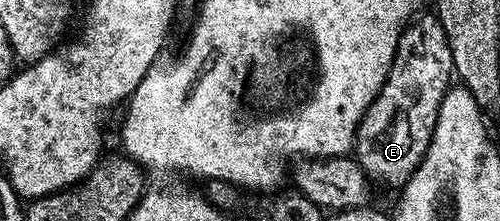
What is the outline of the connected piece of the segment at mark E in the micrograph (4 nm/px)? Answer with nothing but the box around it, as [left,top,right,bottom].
[353,18,454,186]

